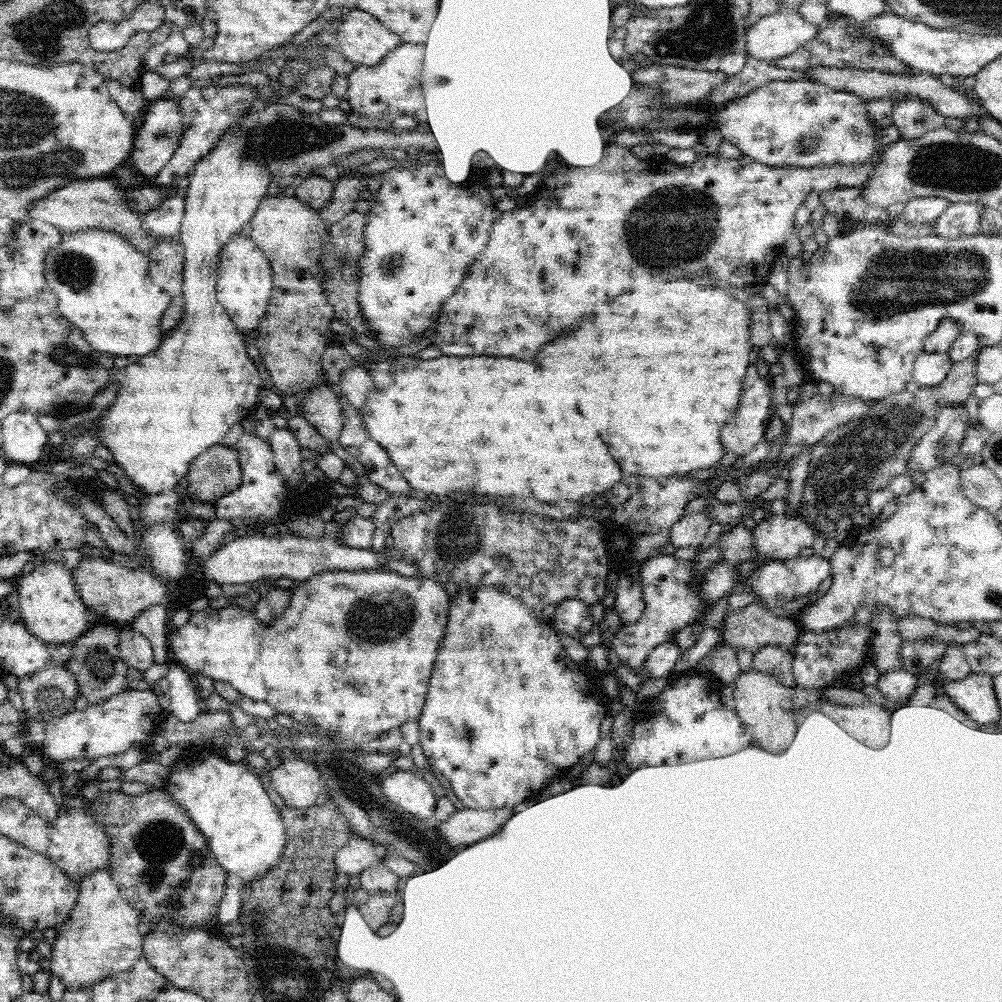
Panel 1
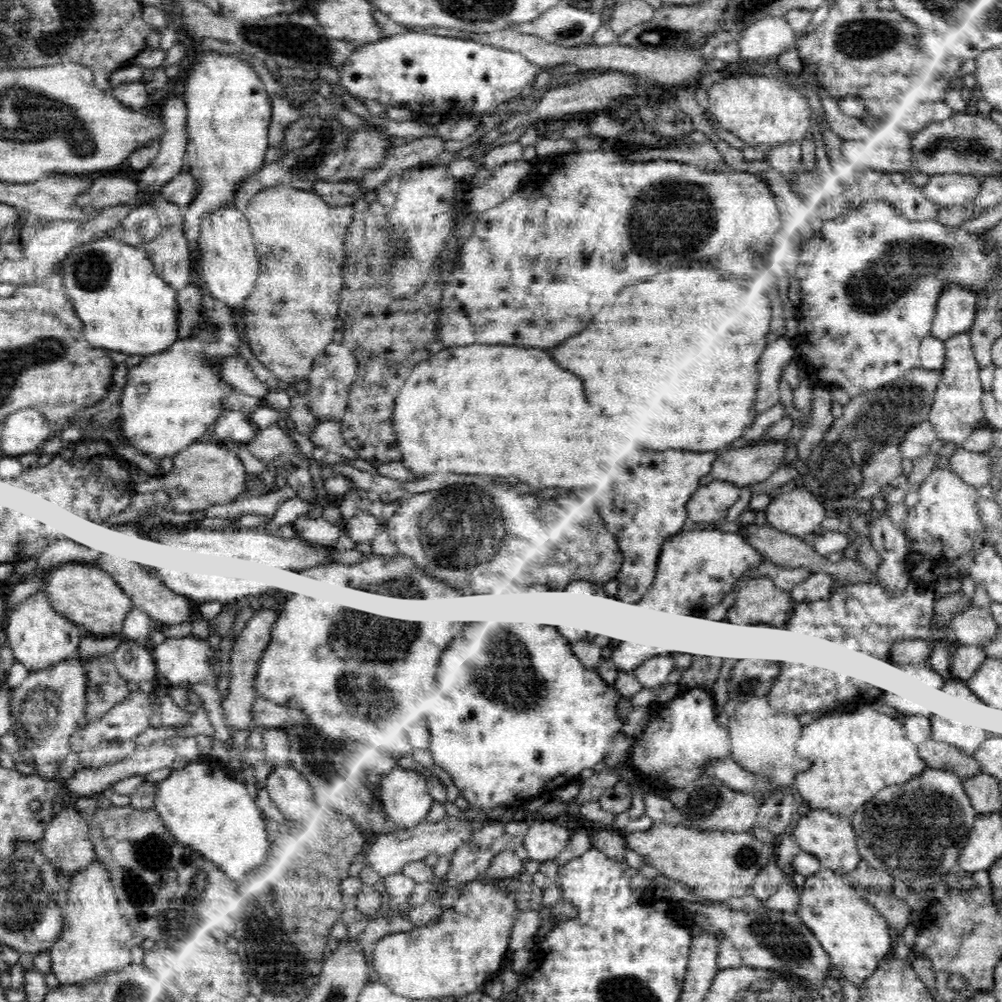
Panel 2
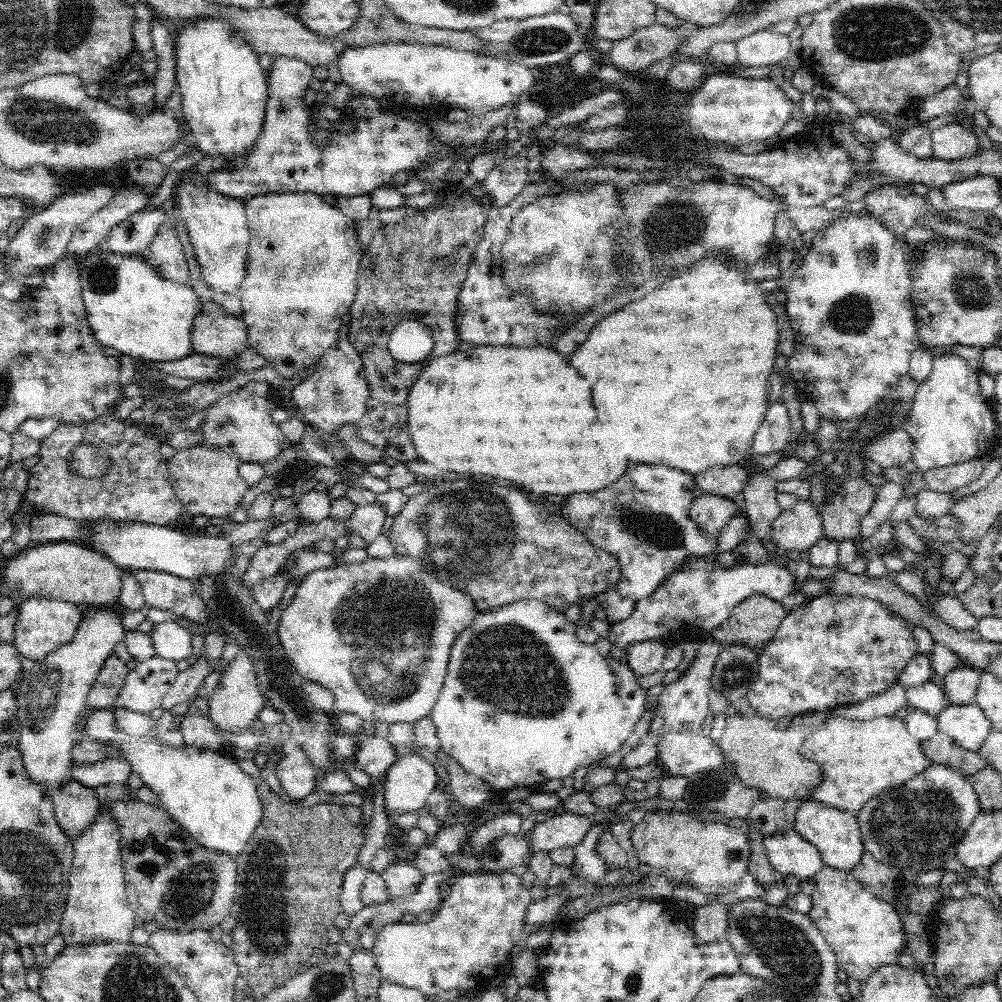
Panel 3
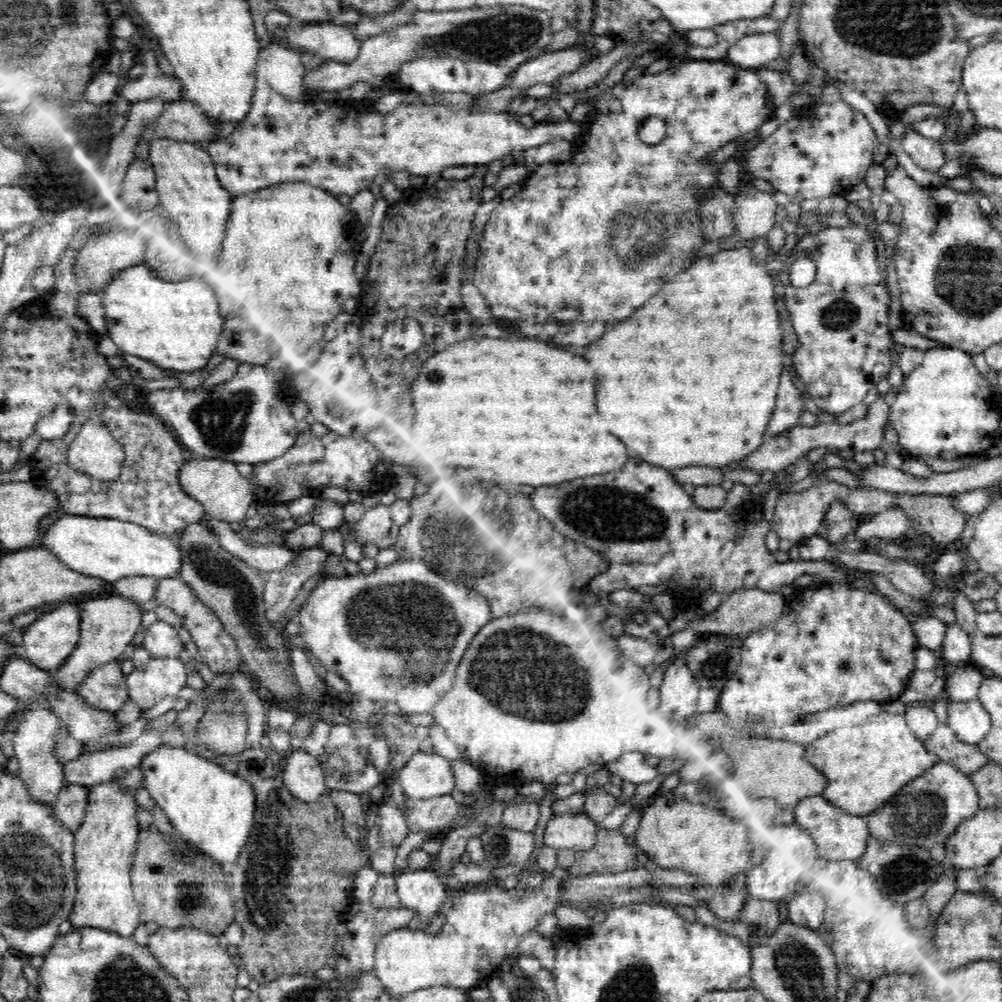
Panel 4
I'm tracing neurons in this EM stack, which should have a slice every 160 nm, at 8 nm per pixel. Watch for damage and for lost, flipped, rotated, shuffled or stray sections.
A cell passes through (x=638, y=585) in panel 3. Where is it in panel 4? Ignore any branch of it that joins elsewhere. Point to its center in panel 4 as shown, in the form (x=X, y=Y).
(x=654, y=533)

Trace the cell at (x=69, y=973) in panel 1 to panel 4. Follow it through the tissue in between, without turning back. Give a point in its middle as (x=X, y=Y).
(x=106, y=843)

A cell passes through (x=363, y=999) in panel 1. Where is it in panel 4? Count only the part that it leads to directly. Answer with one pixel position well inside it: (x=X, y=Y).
(x=437, y=1000)

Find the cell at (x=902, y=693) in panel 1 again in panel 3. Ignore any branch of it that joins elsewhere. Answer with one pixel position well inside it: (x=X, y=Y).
(x=929, y=698)

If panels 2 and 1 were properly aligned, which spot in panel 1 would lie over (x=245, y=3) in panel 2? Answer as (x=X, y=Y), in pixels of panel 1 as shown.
(x=247, y=8)

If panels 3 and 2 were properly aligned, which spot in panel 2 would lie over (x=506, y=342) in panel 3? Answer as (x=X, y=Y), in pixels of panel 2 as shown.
(x=504, y=335)

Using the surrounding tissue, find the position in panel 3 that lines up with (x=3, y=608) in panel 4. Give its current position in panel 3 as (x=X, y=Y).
(x=0, y=604)

